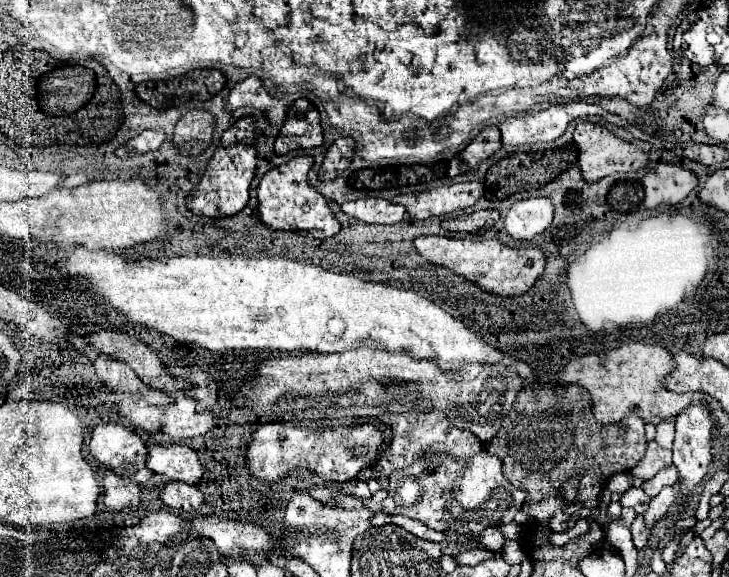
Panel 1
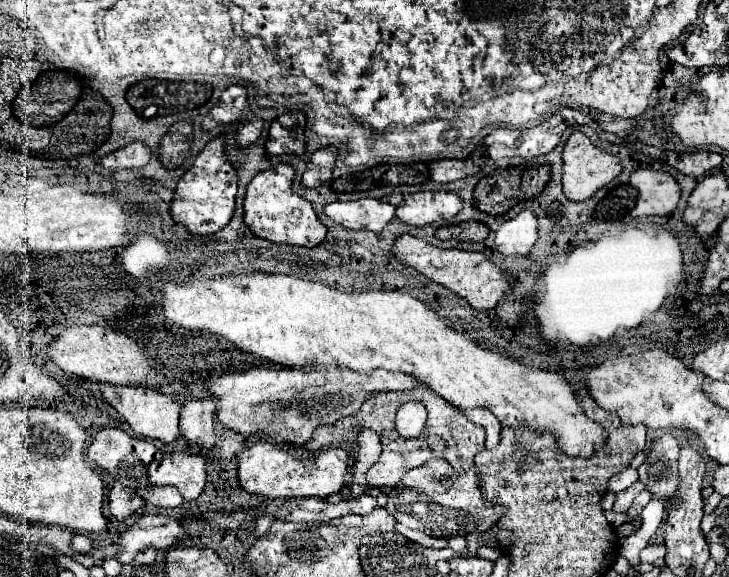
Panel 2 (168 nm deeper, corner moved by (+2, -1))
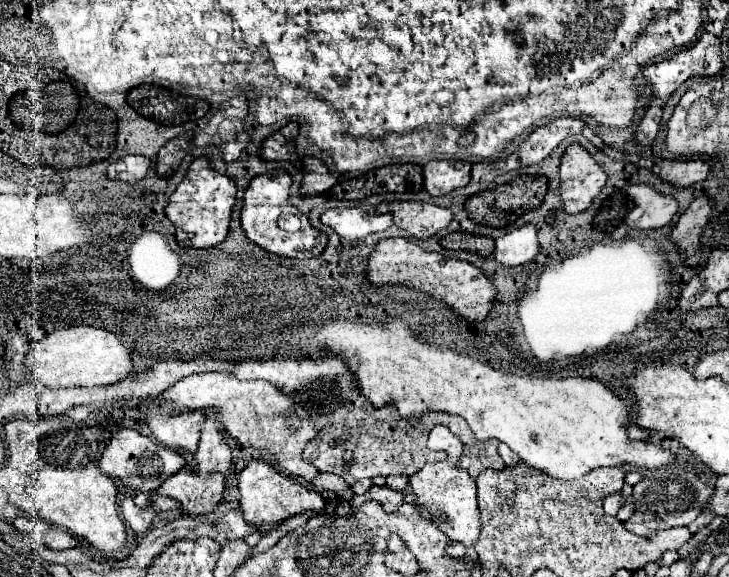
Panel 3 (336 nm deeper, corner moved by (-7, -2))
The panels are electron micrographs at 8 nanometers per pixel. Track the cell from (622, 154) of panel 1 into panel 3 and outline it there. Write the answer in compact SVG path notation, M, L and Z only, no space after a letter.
M570 144L560 164L560 192L564 210L578 214L594 202L608 180L608 174L596 164L594 156L582 144Z

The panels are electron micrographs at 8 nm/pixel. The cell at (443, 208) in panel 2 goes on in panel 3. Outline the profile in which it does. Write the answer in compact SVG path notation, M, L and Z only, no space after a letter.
M390 202L394 224L408 230L414 238L430 238L452 222L452 210L430 202Z

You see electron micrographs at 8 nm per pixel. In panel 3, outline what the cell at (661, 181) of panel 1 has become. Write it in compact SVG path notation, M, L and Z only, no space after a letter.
M630 184L628 196L634 200L634 210L626 216L626 224L630 228L662 228L670 224L678 212L678 200L656 192L652 184Z

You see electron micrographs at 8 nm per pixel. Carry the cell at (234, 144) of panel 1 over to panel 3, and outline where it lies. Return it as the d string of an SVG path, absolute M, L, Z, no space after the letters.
M208 156L196 158L188 168L186 178L180 182L180 186L176 188L176 192L172 194L166 206L166 216L176 226L178 240L194 248L210 248L222 242L228 234L232 206L236 202L236 192L238 190L236 190L234 180L214 170Z

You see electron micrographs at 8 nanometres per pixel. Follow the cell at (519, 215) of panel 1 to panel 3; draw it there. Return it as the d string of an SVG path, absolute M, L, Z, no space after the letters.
M524 224L496 240L496 260L504 266L520 266L538 254L538 238L534 224Z

